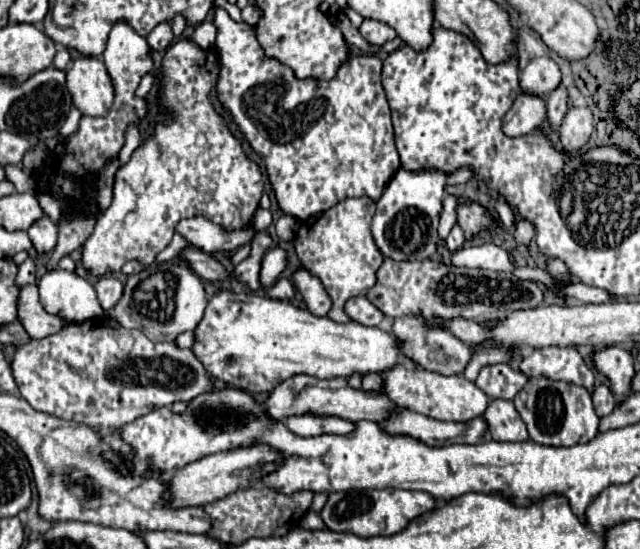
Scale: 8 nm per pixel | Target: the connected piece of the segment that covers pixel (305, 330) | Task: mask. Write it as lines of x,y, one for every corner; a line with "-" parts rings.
220,290
208,298
204,318
194,330
194,344
190,350
210,376
252,394
272,392
282,380
296,374
308,374
316,378
348,378
354,372
360,376
366,372
382,372
398,364
400,358
396,338
378,328
368,328
358,322
338,324
326,316
314,316
304,308
296,308
290,302
272,300
258,294
236,294
230,290

